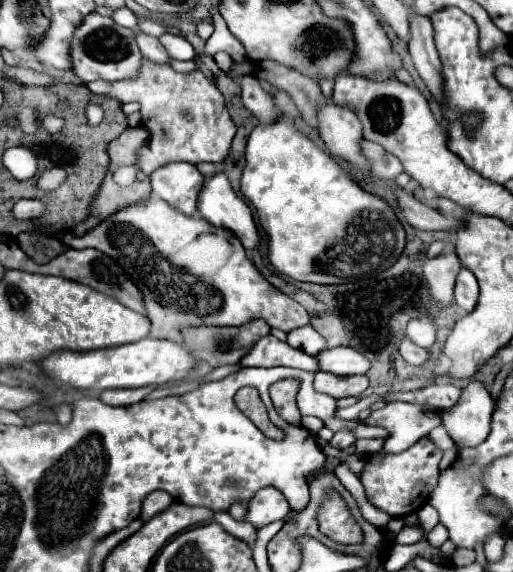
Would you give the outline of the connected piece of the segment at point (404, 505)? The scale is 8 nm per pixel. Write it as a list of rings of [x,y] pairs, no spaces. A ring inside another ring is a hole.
[[[422,437],[410,449],[402,453],[372,453],[366,457],[366,469],[362,469],[362,485],[366,489],[368,501],[390,515],[406,517],[410,513],[420,511],[426,503],[430,493],[438,483],[438,463],[442,459],[442,451],[428,439]]]

